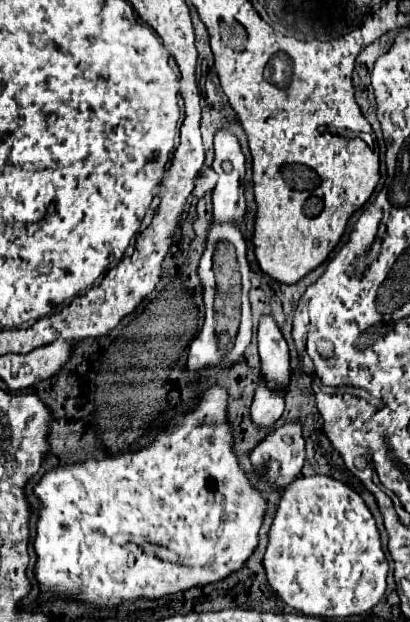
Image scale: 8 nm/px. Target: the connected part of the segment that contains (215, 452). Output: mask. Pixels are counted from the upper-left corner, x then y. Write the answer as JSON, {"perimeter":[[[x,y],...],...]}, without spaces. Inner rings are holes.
{"perimeter":[[[213,386],[205,392],[203,400],[199,406],[175,420],[175,426],[169,428],[167,432],[159,434],[157,440],[137,454],[119,454],[113,458],[105,458],[101,462],[89,460],[85,464],[77,466],[59,466],[51,472],[47,472],[41,482],[35,486],[35,494],[41,500],[41,510],[39,510],[39,522],[37,522],[37,536],[35,536],[35,552],[37,552],[37,564],[35,564],[35,576],[41,586],[41,598],[47,600],[51,596],[61,596],[61,598],[79,598],[85,602],[93,602],[95,606],[115,606],[121,600],[135,600],[135,598],[161,598],[165,594],[175,594],[193,586],[203,586],[209,582],[217,582],[231,572],[239,570],[245,560],[253,554],[257,548],[257,534],[263,522],[265,514],[265,498],[249,484],[247,476],[237,464],[237,456],[231,450],[231,432],[225,416],[225,406],[227,406],[227,392],[219,386]]]}

